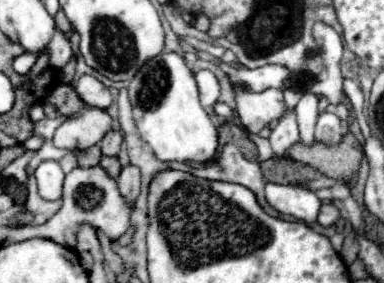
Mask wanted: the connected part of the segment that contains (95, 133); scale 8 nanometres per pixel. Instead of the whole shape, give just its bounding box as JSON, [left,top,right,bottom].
[53,108,113,150]

